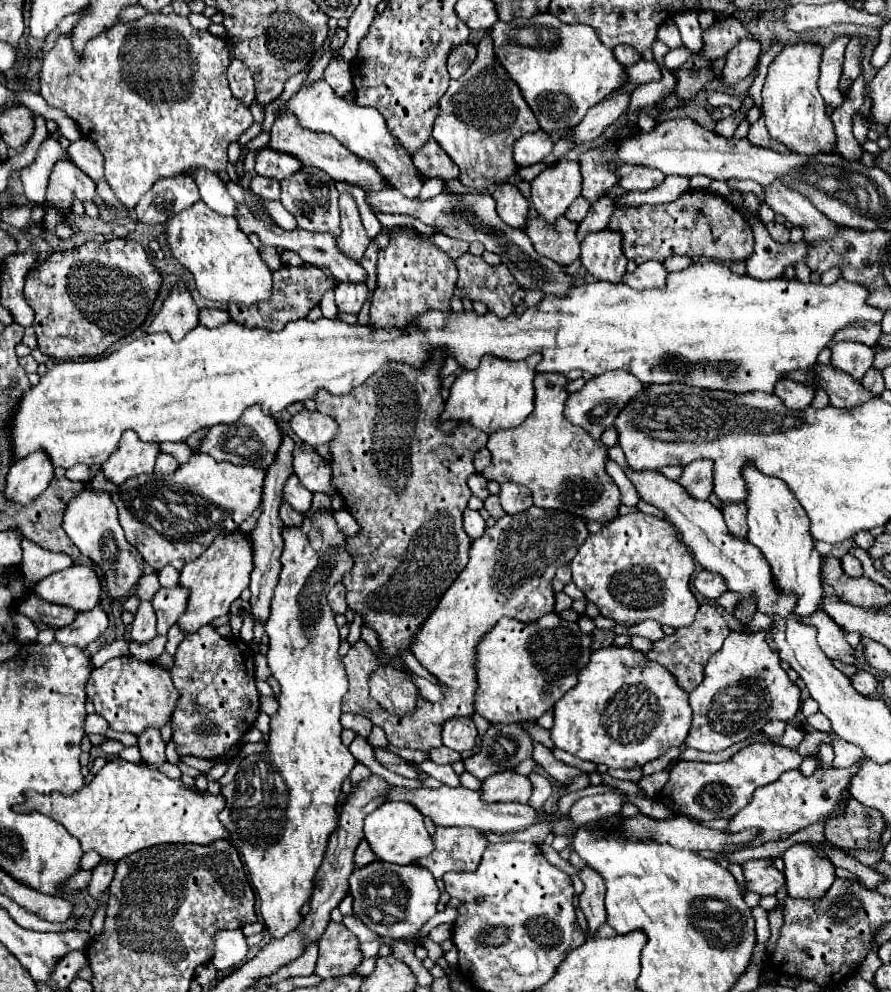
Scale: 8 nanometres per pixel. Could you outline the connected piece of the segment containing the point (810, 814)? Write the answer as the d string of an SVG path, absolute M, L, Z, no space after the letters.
M857 764L850 768L830 768L830 770L820 768L812 776L804 776L800 770L788 770L778 780L770 782L768 786L758 788L750 804L742 808L742 812L730 818L726 832L758 828L758 836L752 844L766 844L766 842L784 840L790 834L798 832L800 828L806 828L822 818L836 818L844 812L844 808L840 806L842 790L858 769Z

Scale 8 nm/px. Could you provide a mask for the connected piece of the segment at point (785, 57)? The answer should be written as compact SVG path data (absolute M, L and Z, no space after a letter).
M794 44L786 46L774 62L768 66L768 76L764 82L762 116L770 136L782 142L786 148L798 154L814 156L836 150L836 134L830 116L826 114L826 102L818 92L822 46Z

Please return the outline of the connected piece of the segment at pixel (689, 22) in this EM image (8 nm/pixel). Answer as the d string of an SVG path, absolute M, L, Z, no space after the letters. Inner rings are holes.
M682 12L682 14L676 14L672 16L672 20L676 22L680 34L682 34L682 42L684 46L694 54L698 56L702 52L702 46L704 46L704 30L700 28L698 24L698 18L696 18L696 12Z

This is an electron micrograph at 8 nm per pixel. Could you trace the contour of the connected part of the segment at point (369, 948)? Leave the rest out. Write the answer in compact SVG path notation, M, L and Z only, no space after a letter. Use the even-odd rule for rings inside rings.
M380 938L380 940L374 940L374 942L362 942L360 948L362 948L362 954L364 958L372 958L378 954L378 948L384 946L384 944L390 944L392 940L390 938Z

